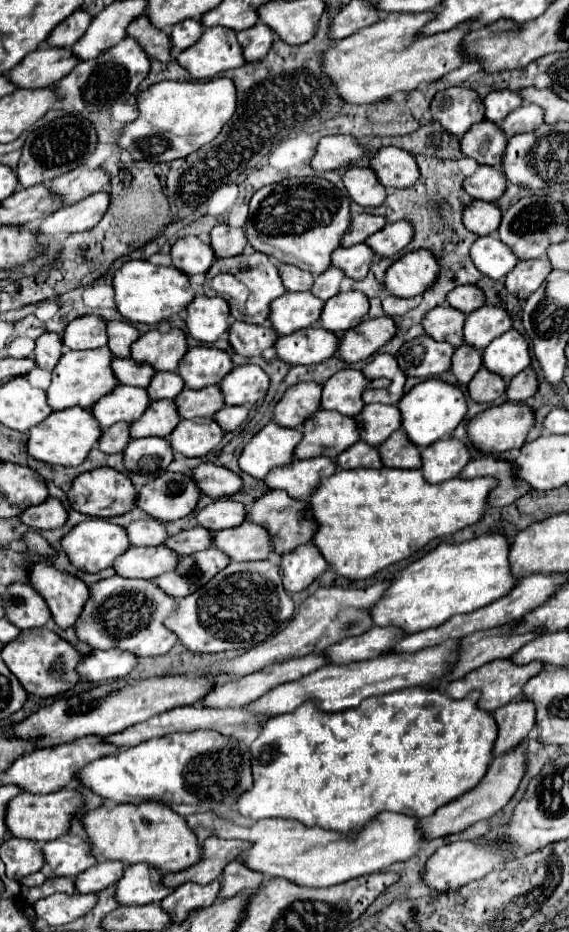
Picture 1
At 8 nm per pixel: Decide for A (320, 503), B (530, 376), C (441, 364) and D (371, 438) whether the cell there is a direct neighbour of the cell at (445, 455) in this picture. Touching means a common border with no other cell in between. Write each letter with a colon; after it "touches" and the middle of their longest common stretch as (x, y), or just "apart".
A: touches (438, 482)
B: apart
C: apart
D: apart

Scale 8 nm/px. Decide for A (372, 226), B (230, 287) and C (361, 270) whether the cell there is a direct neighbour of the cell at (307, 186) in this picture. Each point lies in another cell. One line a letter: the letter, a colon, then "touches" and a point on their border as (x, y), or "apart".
A: touches (346, 230)
B: touches (267, 254)
C: touches (332, 254)

